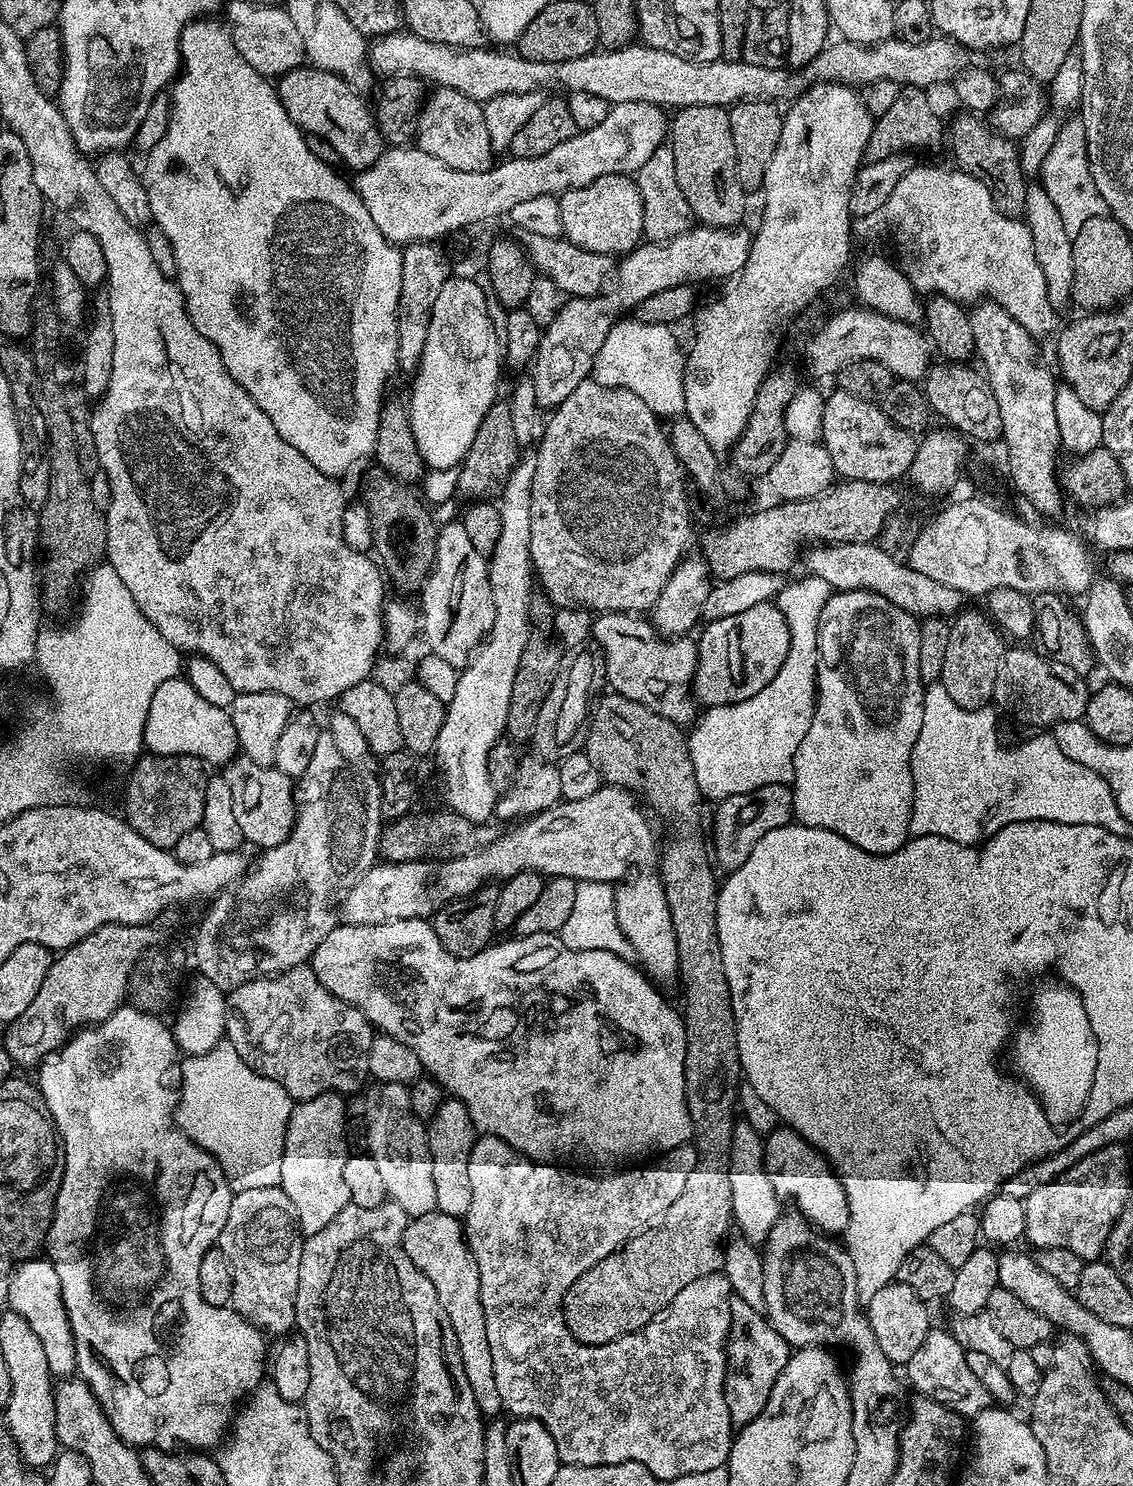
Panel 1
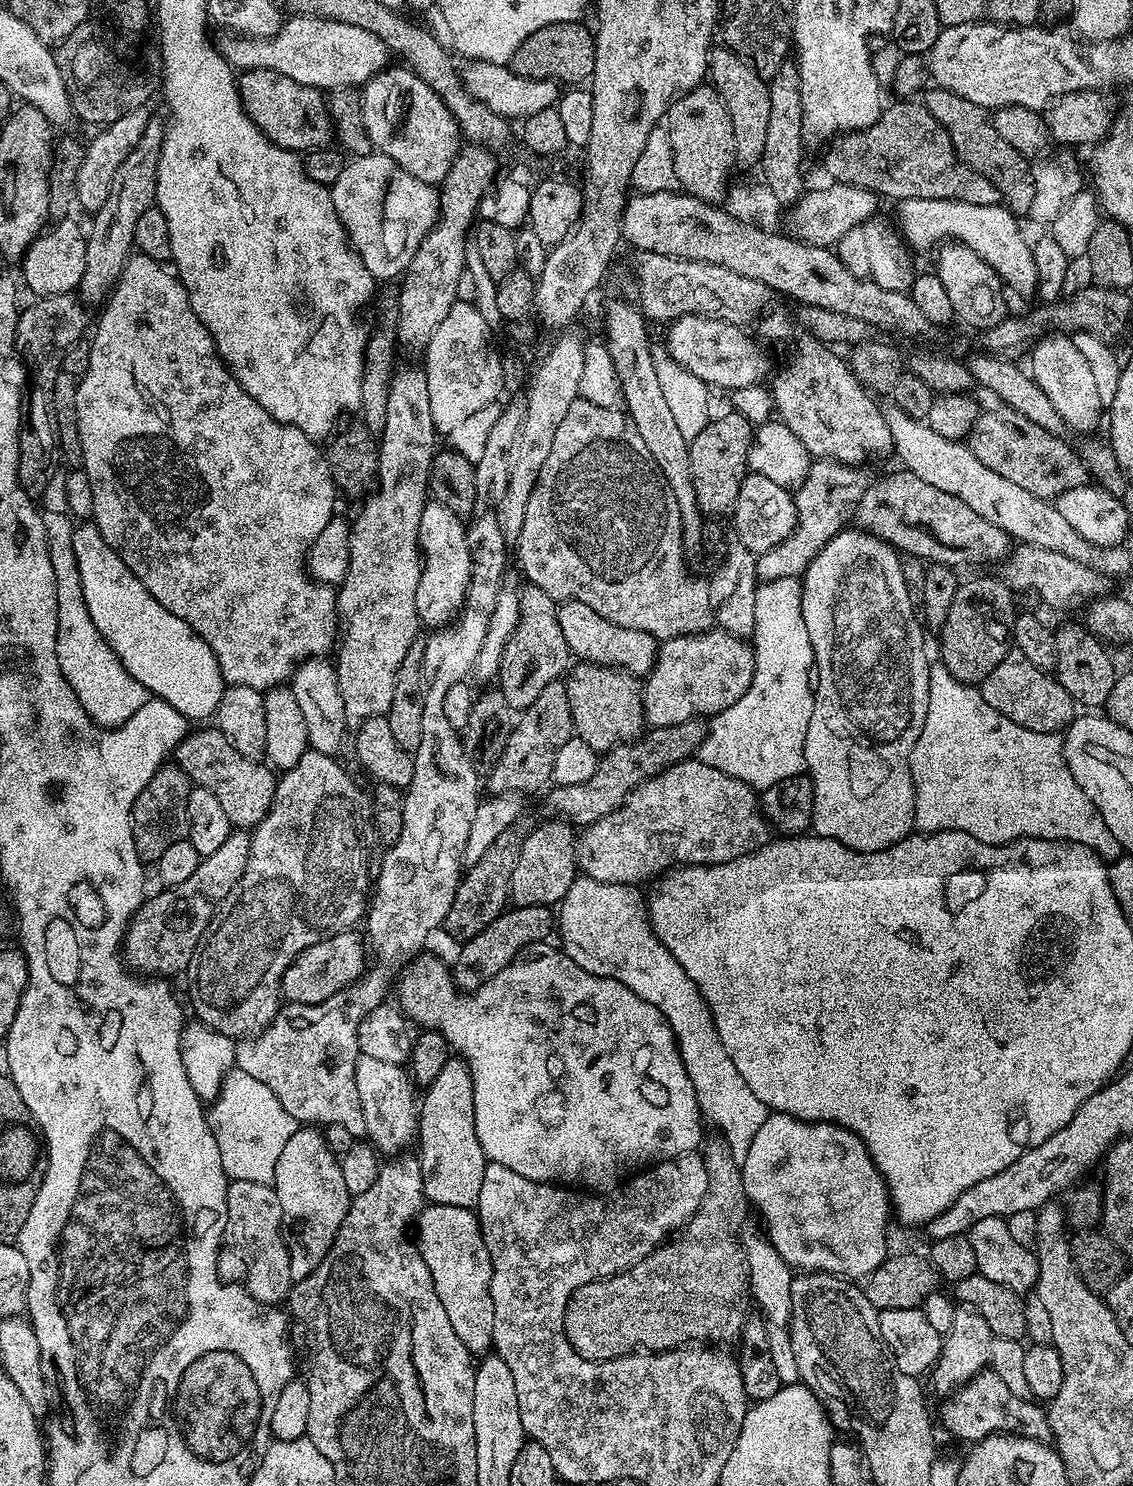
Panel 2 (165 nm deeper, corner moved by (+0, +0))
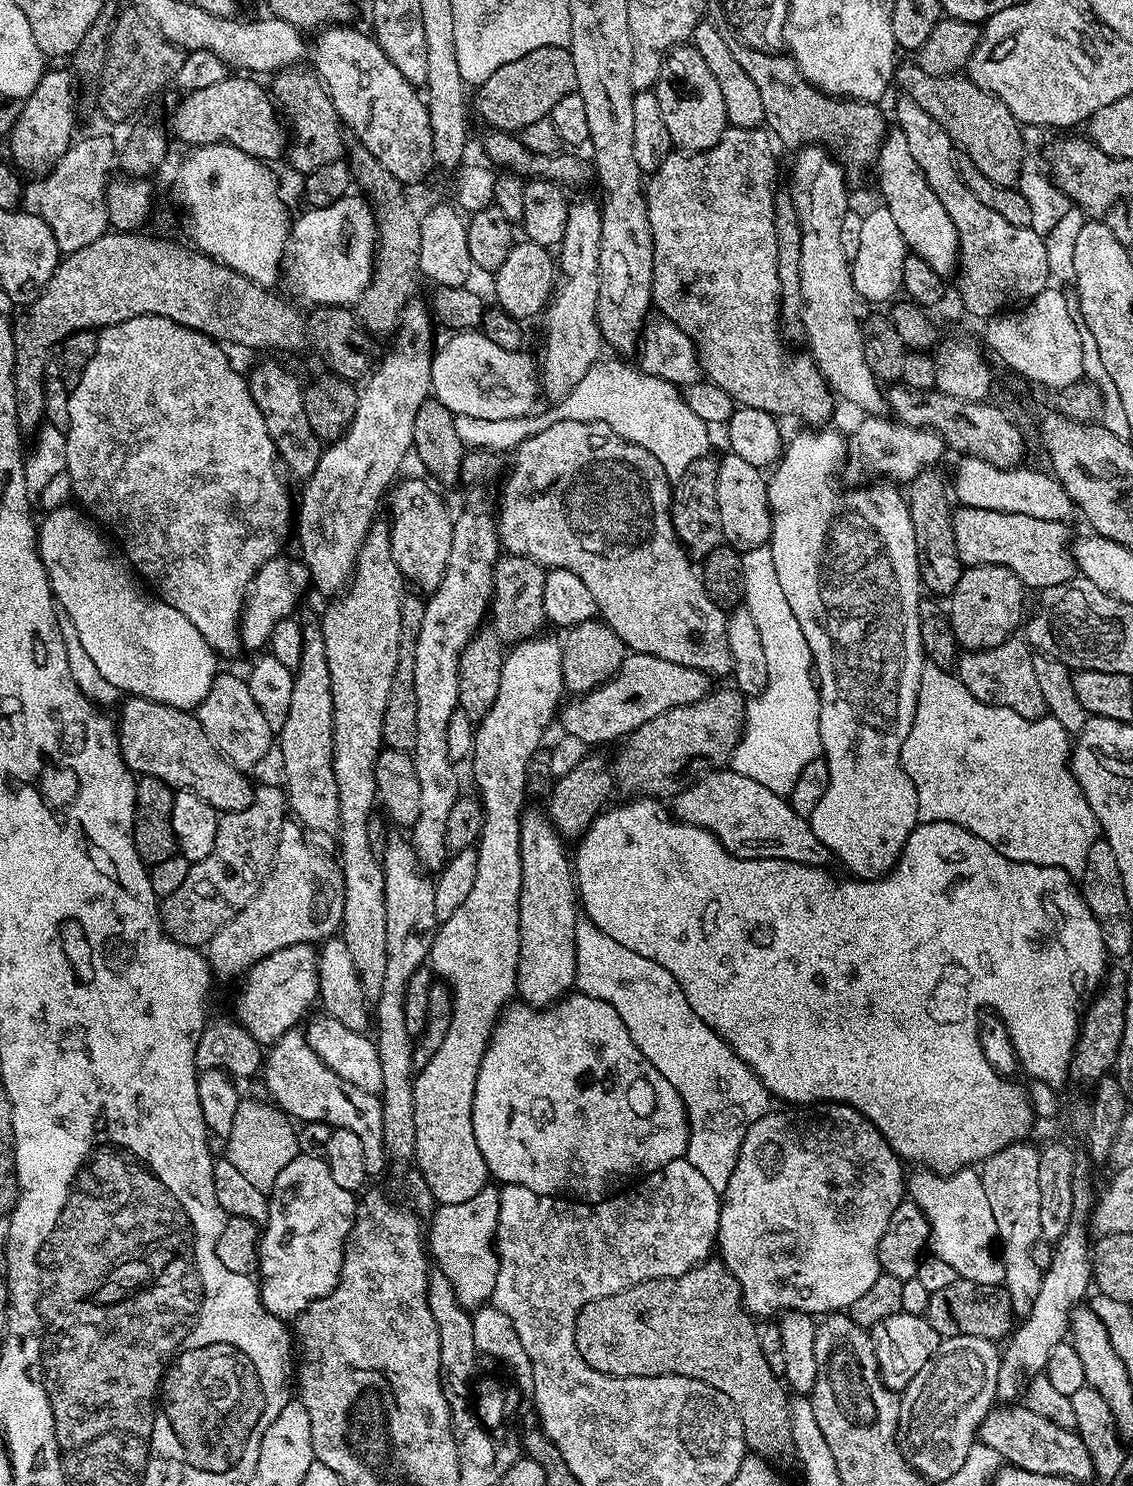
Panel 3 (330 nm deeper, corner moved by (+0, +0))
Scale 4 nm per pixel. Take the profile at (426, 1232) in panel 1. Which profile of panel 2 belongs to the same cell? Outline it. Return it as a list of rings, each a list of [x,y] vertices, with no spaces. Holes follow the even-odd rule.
[[[428,1204],[414,1224],[414,1240],[430,1270],[438,1302],[454,1326],[454,1334],[469,1354],[484,1354],[492,1348],[494,1334],[494,1298],[490,1294],[490,1250],[482,1238],[480,1220],[475,1211],[462,1206]]]

